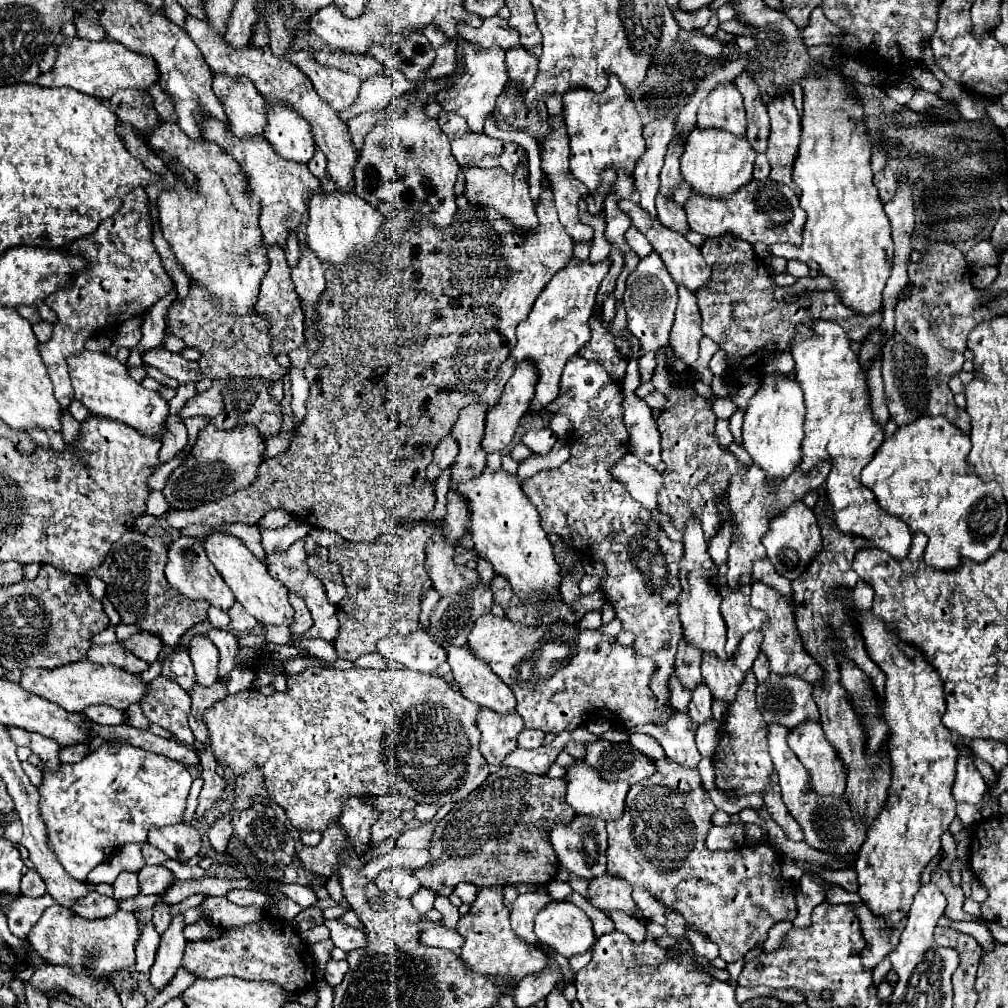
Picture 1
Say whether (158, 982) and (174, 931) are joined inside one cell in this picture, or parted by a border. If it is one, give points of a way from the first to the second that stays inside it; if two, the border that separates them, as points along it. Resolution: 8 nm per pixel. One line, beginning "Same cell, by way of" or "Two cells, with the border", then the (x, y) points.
Same cell, by way of (157, 976)

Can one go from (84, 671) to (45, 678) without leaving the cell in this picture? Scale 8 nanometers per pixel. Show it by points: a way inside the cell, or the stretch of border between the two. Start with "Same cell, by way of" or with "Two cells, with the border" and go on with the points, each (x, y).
Same cell, by way of (64, 674)

